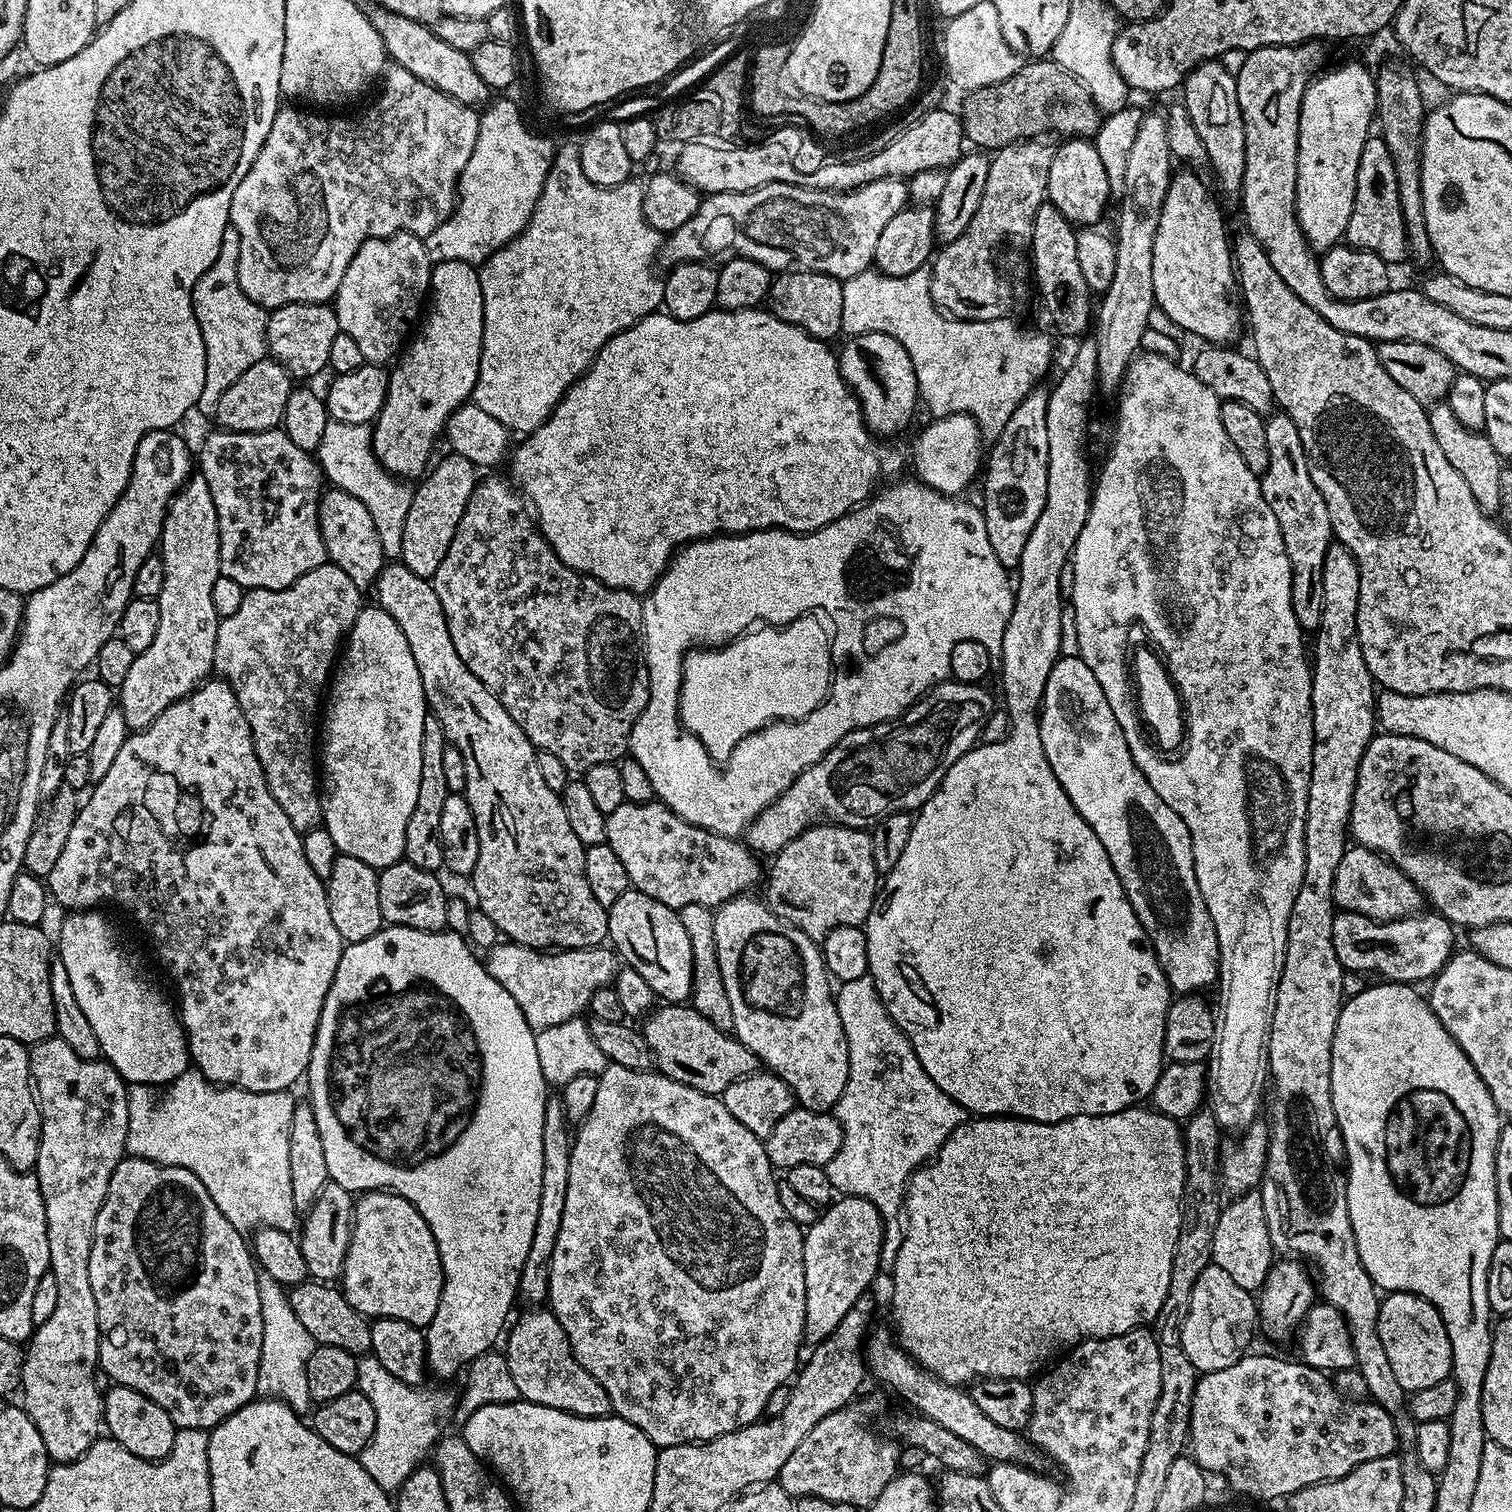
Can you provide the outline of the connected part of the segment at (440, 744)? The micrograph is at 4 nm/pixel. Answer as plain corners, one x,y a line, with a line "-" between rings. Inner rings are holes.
429,714
424,719
422,730
422,782
418,785
418,799
414,801
414,810
410,813
410,822
406,822
406,846
404,859
427,872
439,873
444,868
442,854
442,810
449,796
444,776
442,754
446,747
442,722

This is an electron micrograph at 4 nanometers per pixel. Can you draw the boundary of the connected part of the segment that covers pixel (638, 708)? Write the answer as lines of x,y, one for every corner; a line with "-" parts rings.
496,474
485,475
488,477
485,480
483,477
470,494
470,502
466,502
462,522
458,522
458,530
454,534
454,542
450,542
450,550
446,550
442,566
438,566
431,578
434,590
438,594
438,602
442,602
450,638
454,638
454,650
458,650
458,658
466,662
470,674
481,680
496,695
498,702
506,706
510,718
518,722
530,743
539,751
554,754
554,758
558,758
558,762
562,762
562,766
566,766
569,773
583,774
590,766
619,761
629,751
632,728
648,706
648,661
641,597
635,592
606,586
601,580
586,576
582,572
575,572
573,568
566,566
566,562
558,558
558,554
540,533
525,497
505,477
504,481
502,477
492,475

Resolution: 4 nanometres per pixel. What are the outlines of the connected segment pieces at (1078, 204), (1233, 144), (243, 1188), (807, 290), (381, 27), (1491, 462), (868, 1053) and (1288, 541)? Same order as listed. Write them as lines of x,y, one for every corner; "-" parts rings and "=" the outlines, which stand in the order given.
1068,138
1061,148
1052,153
1047,203
1052,204
1073,226
1096,226
1104,216
1104,207
1110,201
1110,183
1105,166
1098,158
1095,143
1088,138
=
1205,62
1185,76
1183,92
1182,105
1188,111
1190,121
1209,154
1210,172
1216,175
1226,195
1239,197
1244,191
1246,174
1246,130
1242,122
1242,110
1238,106
1235,75
1231,71
1227,72
1220,62
=
189,1070
173,1080
163,1089
164,1097
161,1100
152,1100
153,1089
146,1084
134,1084
128,1089
128,1142
126,1152
128,1156
137,1156
155,1164
164,1164
167,1168
185,1168
206,1186
206,1194
214,1198
214,1206
230,1218
235,1228
241,1230
263,1230
273,1228
283,1232
295,1233
298,1228
298,1213
294,1206
294,1194
290,1190
290,1118
294,1114
298,1100
292,1097
291,1091
287,1092
247,1092
241,1088
229,1088
211,1084
199,1070
=
784,270
773,279
772,288
768,291
767,303
770,311
782,322
790,322
806,330
814,338
832,342
835,336
841,335
842,294
844,285
835,276
825,272
802,272
=
373,7
370,19
374,30
378,30
378,38
382,38
387,59
392,64
400,64
416,78
422,78
430,86
442,90
450,98
454,98
459,104
484,106
489,103
490,89
486,82
474,70
474,62
469,53
462,50
454,50
427,23
402,18
402,14
394,14
385,8
=
1446,402
1431,405
1427,414
1430,430
1434,430
1434,438
1438,441
1442,454
1446,454
1450,466
1454,466
1458,474
1462,474
1466,486
1470,486
1470,494
1474,494
1474,502
1478,502
1482,511
1496,514
1500,506
1502,507
1506,483
1502,480
1502,458
1494,450
1494,446
1490,446
1490,438
1486,438
1483,431
1462,426
1462,422
1454,418
1454,410
1450,410
=
863,976
854,982
840,984
834,992
838,1006
838,1018
842,1018
842,1030
846,1034
848,1047
848,1081
842,1098
836,1103
834,1115
842,1126
842,1146
823,1170
830,1178
833,1189
845,1196
866,1198
878,1206
878,1214
884,1219
884,1237
880,1255
880,1272
891,1273
902,1246
904,1224
902,1209
906,1185
913,1172
935,1156
937,1150
950,1138
950,1134
959,1124
965,1123
966,1113
963,1106
954,1102
941,1090
934,1078
922,1070
914,1046
906,1034
890,1018
886,1006
880,1001
880,995
871,976
=
1281,411
1269,415
1264,425
1270,466
1259,477
1260,489
1266,498
1266,506
1270,506
1274,518
1278,518
1282,542
1290,558
1294,618
1298,618
1305,633
1312,634
1322,622
1322,562
1326,562
1326,550
1334,542
1330,514
1322,494
1318,494
1318,486
1314,486
1314,478
1310,478
1302,438
1298,438
1298,426
1294,426
1292,419

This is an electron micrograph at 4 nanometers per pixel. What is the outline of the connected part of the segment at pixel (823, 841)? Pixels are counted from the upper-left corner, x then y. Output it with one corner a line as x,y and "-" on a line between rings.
821,822
813,824
794,842
787,844
771,857
772,869
767,869
768,896
766,903
774,914
778,914
798,930
806,933
811,940
823,941
824,935
838,926
863,926
868,921
870,910
878,895
878,873
874,866
874,846
871,831
863,828
848,828
845,824

